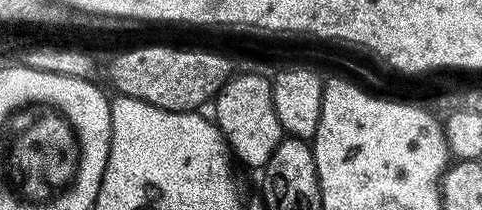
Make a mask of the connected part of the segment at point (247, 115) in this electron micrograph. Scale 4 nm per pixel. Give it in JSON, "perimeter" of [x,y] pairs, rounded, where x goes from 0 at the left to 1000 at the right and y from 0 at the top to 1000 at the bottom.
{"perimeter":[[[510,343],[485,357],[446,457],[444,505],[444,576],[485,748],[525,800],[552,795],[587,667],[587,614],[566,495],[564,386],[537,343],[529,362]]]}

